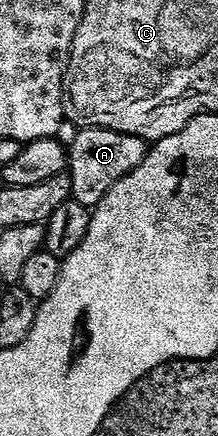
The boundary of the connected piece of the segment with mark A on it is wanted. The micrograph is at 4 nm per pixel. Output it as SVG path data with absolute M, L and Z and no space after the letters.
M81 129L68 149L68 167L66 175L72 184L71 200L85 205L88 210L95 210L106 199L110 187L130 171L134 171L148 158L149 142L132 135L122 135L109 129Z

